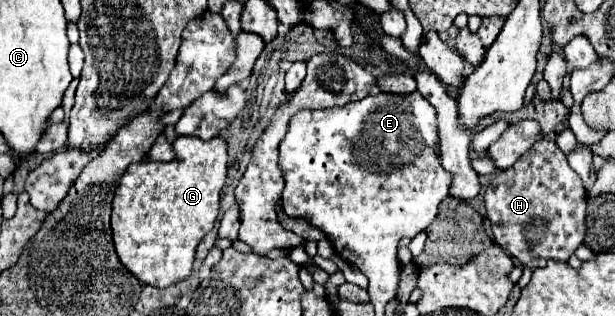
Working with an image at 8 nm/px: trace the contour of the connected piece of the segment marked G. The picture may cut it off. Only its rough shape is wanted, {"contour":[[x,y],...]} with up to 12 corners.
{"contour":[[179,136],[119,178],[111,230],[155,288],[191,274],[227,142]]}

